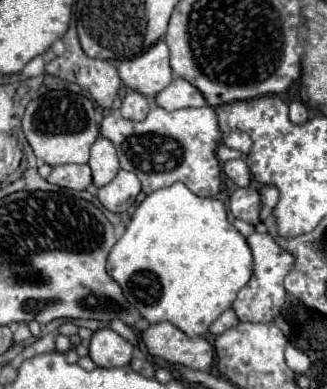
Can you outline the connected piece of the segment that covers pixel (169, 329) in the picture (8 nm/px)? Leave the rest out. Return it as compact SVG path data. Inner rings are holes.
M172 323L150 325L144 333L144 343L154 357L162 357L168 363L180 363L190 369L208 371L214 361L214 347L204 337L190 339Z

